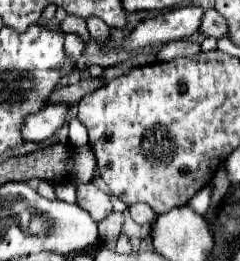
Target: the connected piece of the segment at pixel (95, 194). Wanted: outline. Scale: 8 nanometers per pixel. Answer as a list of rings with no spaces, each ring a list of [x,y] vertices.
[[[84,183],[76,187],[76,203],[86,209],[92,219],[99,224],[112,213],[112,201],[110,195],[102,189],[94,187],[92,183]]]

